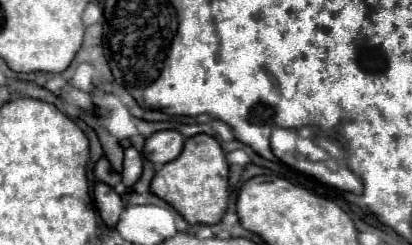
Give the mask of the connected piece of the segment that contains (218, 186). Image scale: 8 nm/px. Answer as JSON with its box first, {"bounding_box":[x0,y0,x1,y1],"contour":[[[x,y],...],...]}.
{"bounding_box":[151,133,229,225],"contour":[[[199,133],[185,141],[183,151],[177,159],[165,163],[155,173],[151,181],[151,193],[163,199],[165,203],[169,203],[175,211],[179,211],[189,225],[197,225],[197,223],[215,225],[221,221],[227,209],[227,195],[229,195],[227,173],[229,173],[229,163],[217,139]]]}

